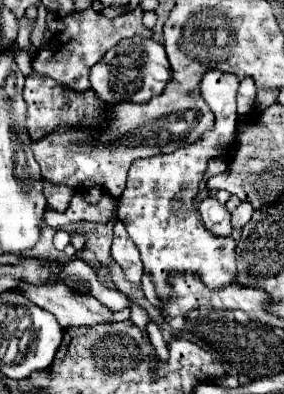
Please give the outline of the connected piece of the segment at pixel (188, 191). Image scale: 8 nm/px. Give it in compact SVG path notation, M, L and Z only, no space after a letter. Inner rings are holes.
M208 69L202 77L200 93L206 103L216 103L214 129L208 131L208 135L202 135L198 143L180 147L170 155L136 159L128 171L128 183L120 197L116 215L126 225L130 239L138 247L144 273L150 273L156 295L162 301L172 297L174 287L170 285L170 277L176 273L198 275L210 291L224 289L236 279L236 241L232 237L214 237L202 225L198 209L192 207L192 199L200 191L198 185L206 171L206 163L212 157L222 157L234 137L238 125L236 91L238 77L234 73Z

